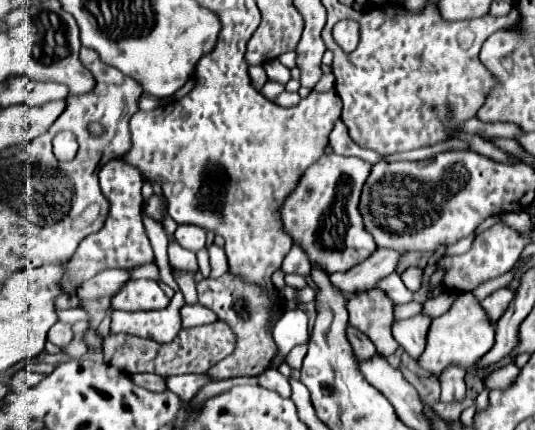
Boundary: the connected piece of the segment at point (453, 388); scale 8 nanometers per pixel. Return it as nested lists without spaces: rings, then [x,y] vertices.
[[[449,366],[441,376],[441,402],[453,402],[465,398],[465,374],[463,366]]]

